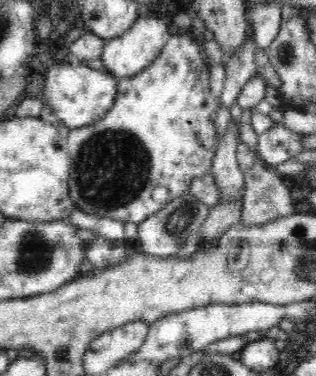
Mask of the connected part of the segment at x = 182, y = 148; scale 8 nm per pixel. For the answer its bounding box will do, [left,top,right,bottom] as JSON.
[58,31,219,223]

